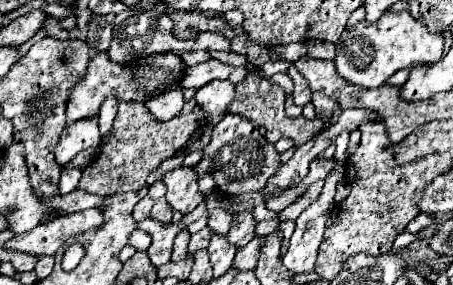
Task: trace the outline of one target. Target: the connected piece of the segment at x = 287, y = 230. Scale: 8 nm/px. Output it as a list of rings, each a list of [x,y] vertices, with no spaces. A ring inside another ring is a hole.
[[[292,220],[282,222],[280,228],[278,228],[278,236],[280,236],[280,240],[282,240],[282,254],[286,254],[286,250],[288,250],[288,240],[290,240],[290,236],[292,236],[294,228],[296,228],[296,222],[292,222]]]

